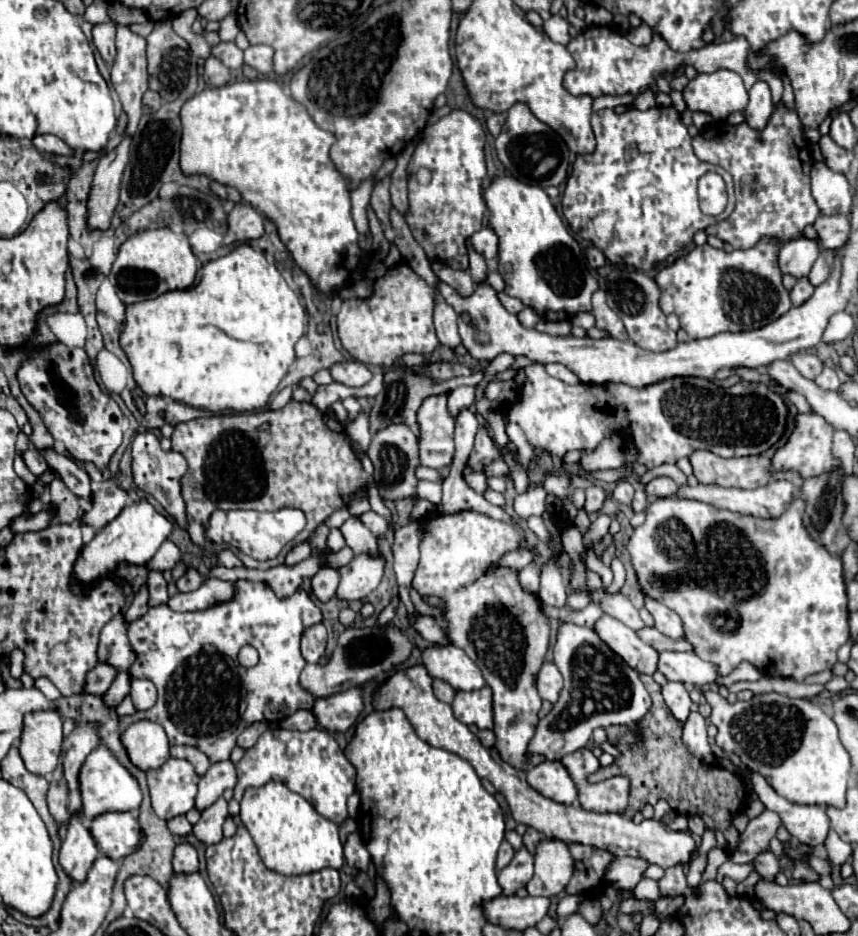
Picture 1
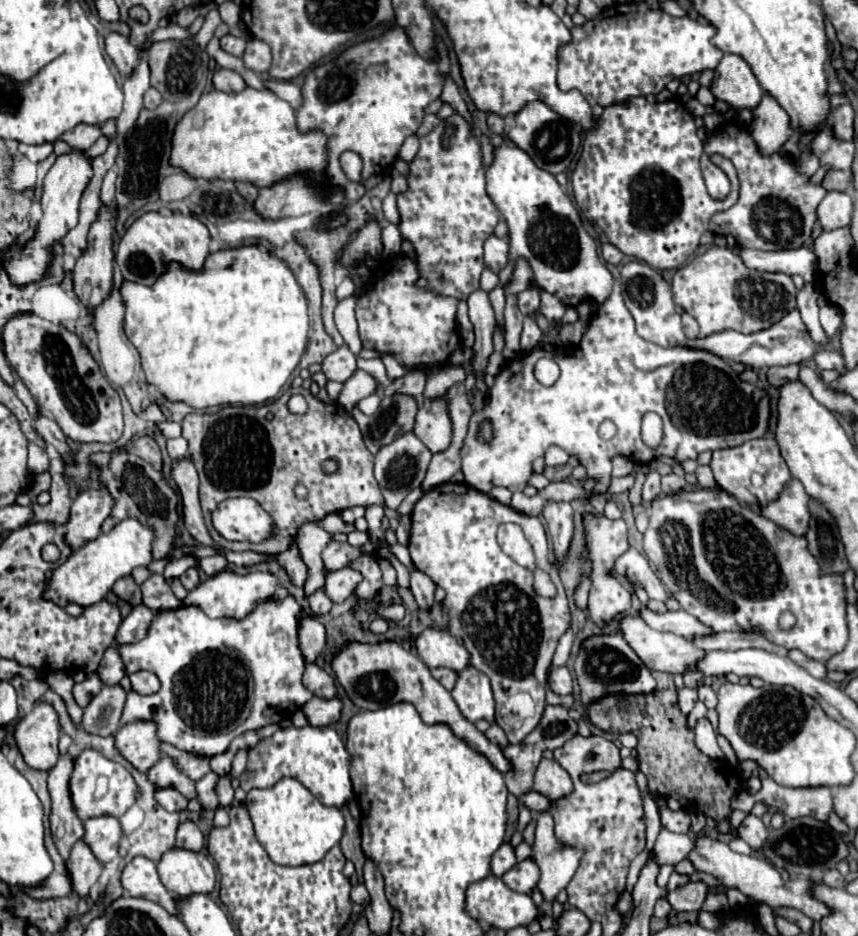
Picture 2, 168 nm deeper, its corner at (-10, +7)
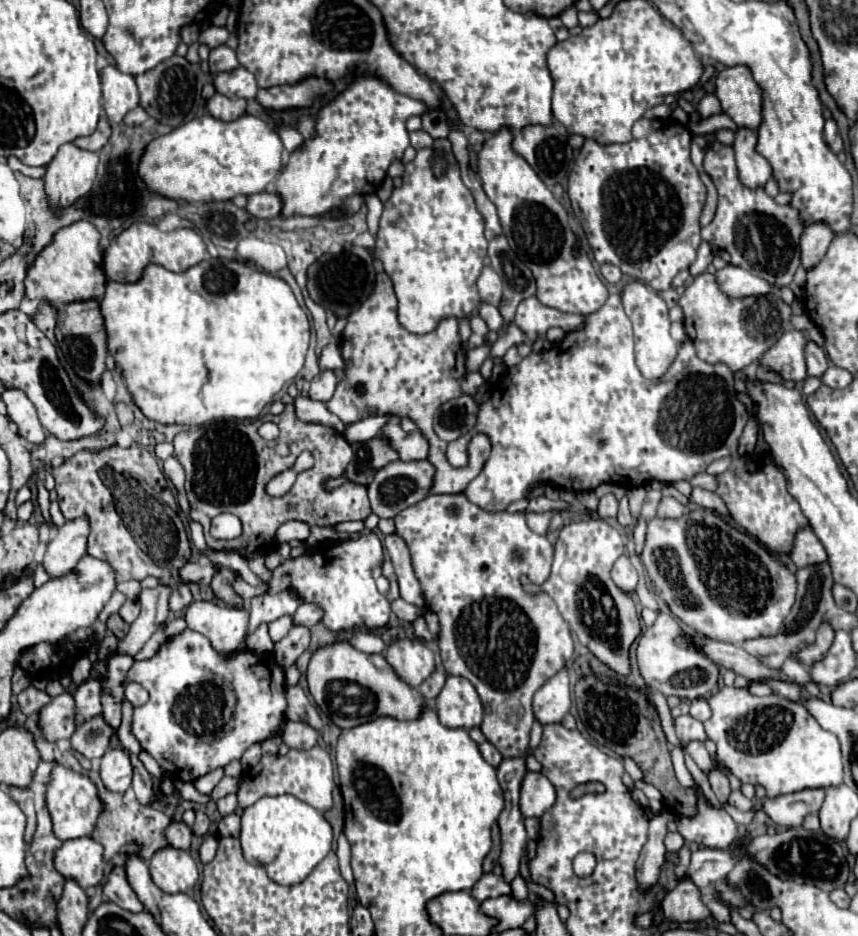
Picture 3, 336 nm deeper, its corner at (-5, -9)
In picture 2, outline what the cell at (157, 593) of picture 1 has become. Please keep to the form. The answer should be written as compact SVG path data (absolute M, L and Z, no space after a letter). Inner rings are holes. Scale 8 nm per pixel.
M151 574L143 584L141 584L141 594L143 594L143 604L151 608L153 612L161 610L175 610L181 606L181 600L177 600L169 588L169 584L163 580L161 574Z

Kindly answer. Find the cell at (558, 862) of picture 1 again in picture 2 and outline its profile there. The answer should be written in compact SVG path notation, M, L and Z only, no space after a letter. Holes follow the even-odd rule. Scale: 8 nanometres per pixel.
M539 812L533 858L541 870L537 888L547 902L553 902L559 890L563 890L573 878L579 866L581 852L575 848L565 848L555 840L553 818L549 812Z

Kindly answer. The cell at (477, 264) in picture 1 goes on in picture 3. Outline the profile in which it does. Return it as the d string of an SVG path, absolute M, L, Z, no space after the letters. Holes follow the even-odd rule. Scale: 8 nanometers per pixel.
M482 302L482 304L480 304L480 316L486 320L486 324L488 324L490 330L496 332L496 330L502 328L502 316L500 316L500 312L498 312L496 306Z

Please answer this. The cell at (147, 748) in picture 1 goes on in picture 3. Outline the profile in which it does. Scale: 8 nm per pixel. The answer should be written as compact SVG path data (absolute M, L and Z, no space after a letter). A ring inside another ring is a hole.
M122 748L108 750L102 756L100 776L102 776L102 782L106 784L108 790L124 794L130 788L132 776L134 776L134 768L132 768L128 752Z

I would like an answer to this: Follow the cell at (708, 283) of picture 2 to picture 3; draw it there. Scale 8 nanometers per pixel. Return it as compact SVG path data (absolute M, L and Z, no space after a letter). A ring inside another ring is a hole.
M712 272L694 276L678 298L678 306L684 312L684 328L698 356L712 364L722 362L732 372L756 362L784 332L792 330L792 312L780 294L730 298L722 292L716 274Z

